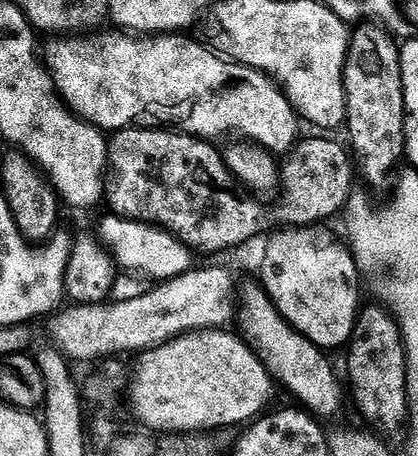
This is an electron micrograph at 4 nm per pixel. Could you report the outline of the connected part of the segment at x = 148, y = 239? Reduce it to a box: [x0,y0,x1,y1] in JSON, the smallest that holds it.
[100,215,191,282]

